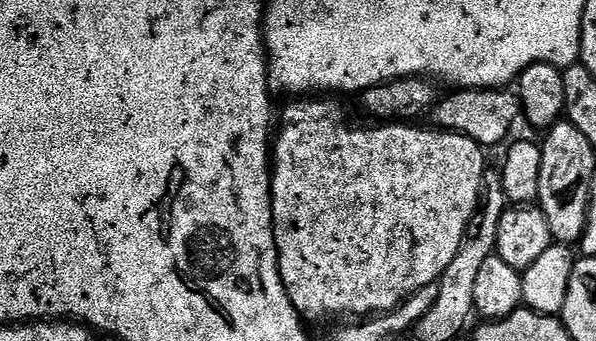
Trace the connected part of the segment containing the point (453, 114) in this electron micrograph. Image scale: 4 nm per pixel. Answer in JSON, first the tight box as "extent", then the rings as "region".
{"extent":[433,87,520,149],"region":[[[463,87],[451,90],[451,95],[439,98],[434,106],[433,126],[439,131],[455,131],[457,135],[476,141],[483,149],[491,149],[497,143],[505,144],[511,138],[510,130],[520,119],[520,104],[513,90],[496,87]]]}

